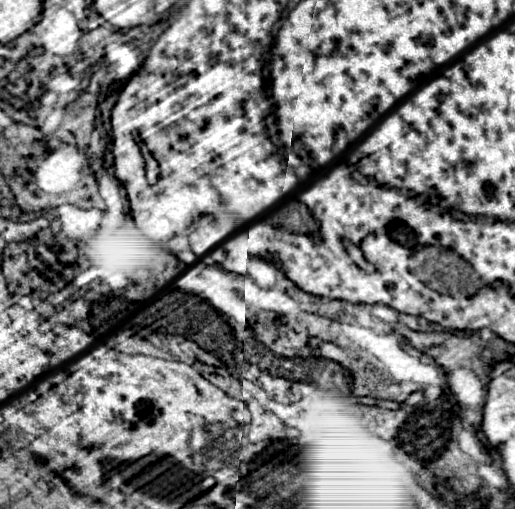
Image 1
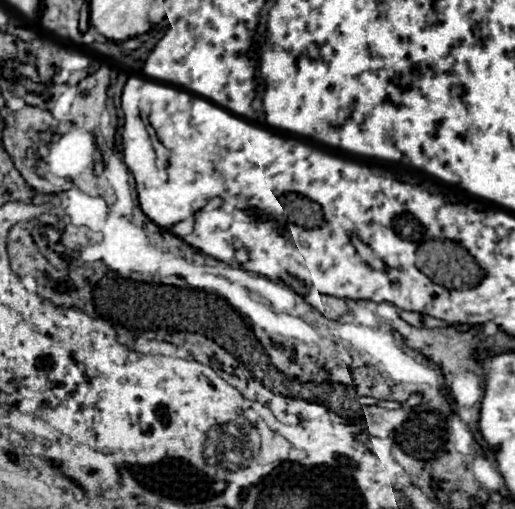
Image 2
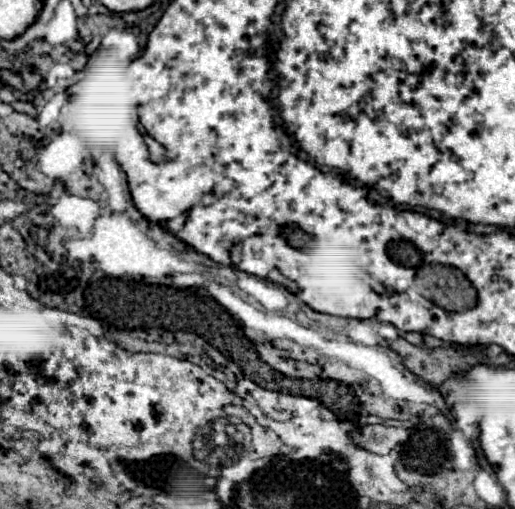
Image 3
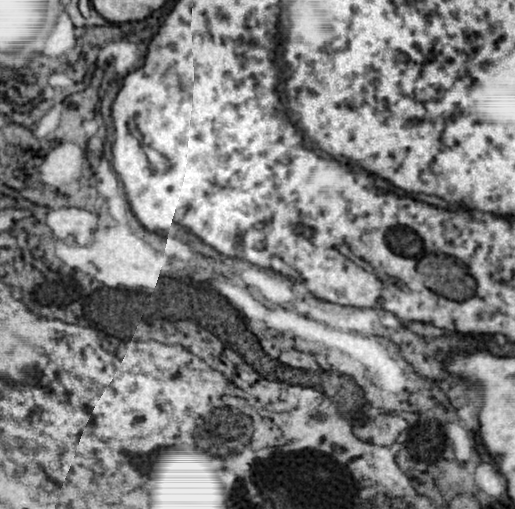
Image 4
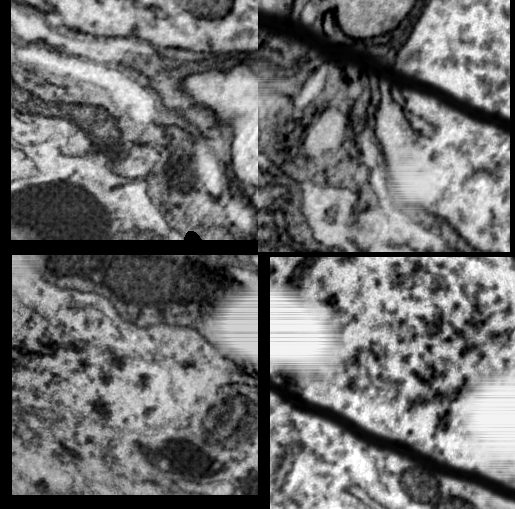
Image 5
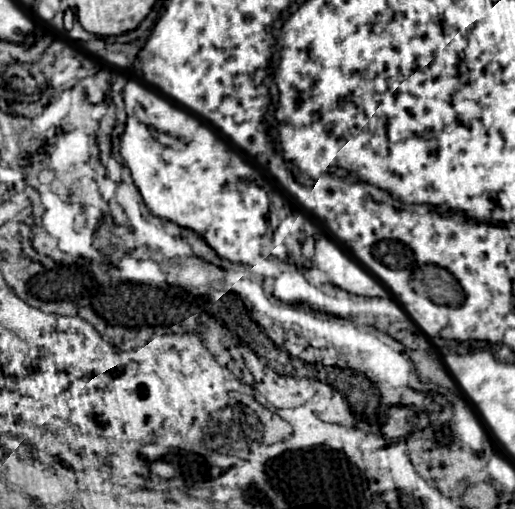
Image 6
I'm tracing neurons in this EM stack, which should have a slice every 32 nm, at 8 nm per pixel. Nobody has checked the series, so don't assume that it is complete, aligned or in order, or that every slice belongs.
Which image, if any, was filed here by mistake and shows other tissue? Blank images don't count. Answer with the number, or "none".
none

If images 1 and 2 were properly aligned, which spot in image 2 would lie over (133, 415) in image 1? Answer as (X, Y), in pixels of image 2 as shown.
(150, 417)

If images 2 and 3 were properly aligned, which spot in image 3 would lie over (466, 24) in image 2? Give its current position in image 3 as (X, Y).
(475, 26)

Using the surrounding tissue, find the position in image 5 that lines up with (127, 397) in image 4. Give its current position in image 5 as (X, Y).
(139, 386)

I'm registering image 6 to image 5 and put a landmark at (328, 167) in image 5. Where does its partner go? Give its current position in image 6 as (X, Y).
(73, 181)

